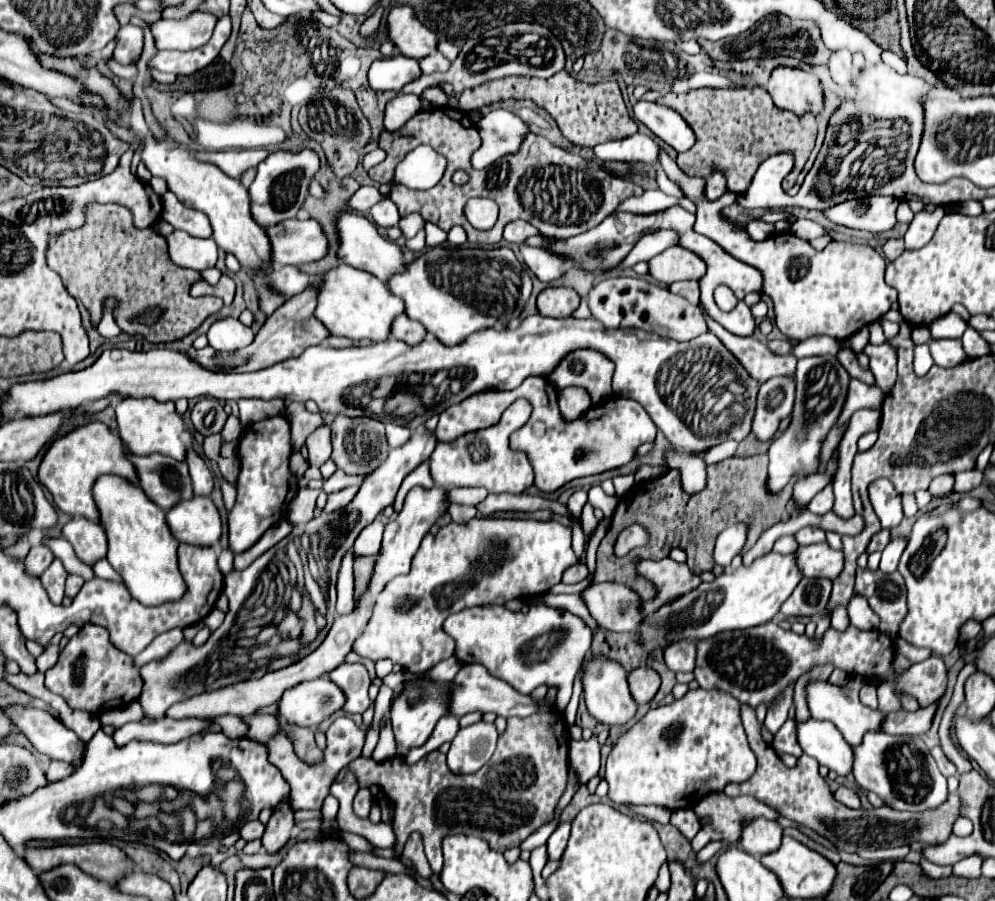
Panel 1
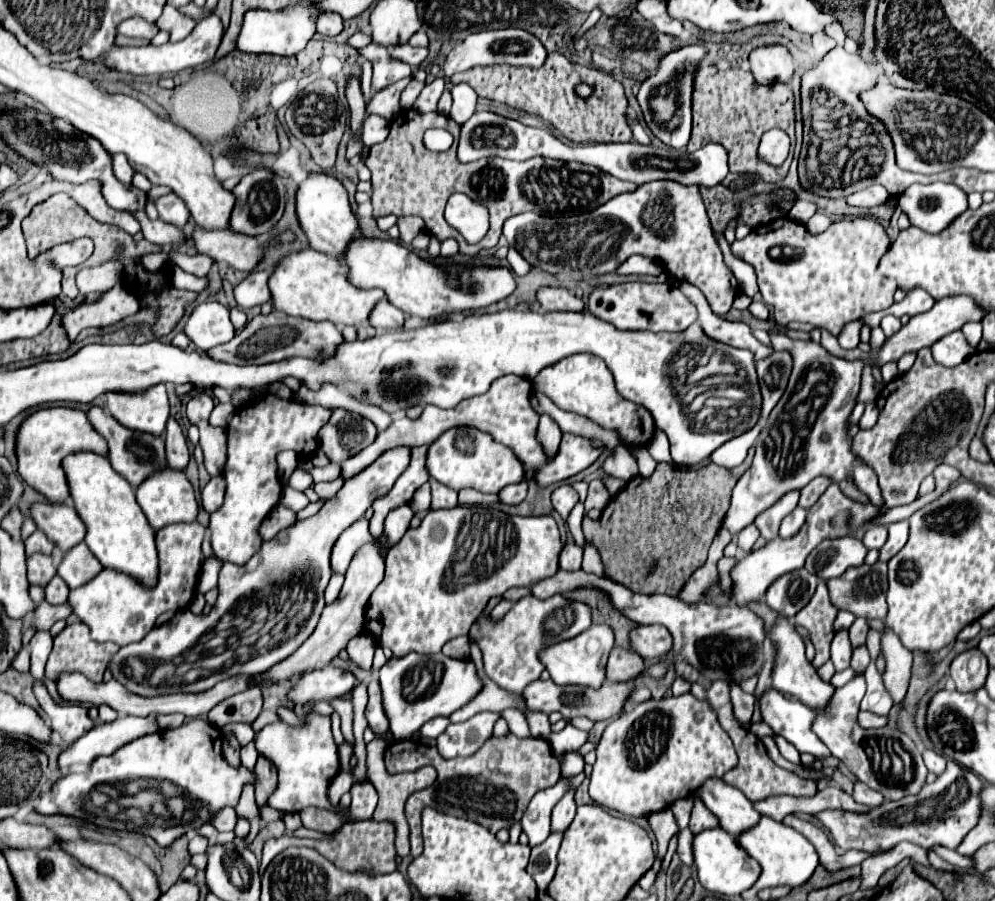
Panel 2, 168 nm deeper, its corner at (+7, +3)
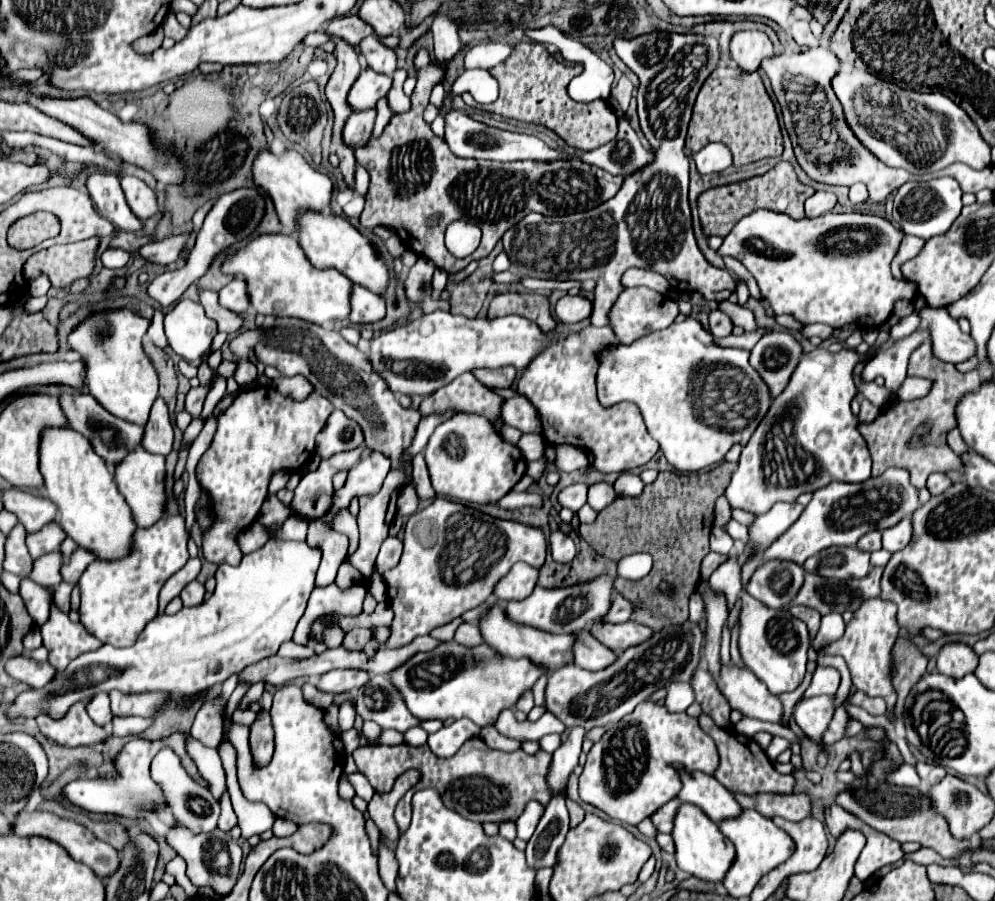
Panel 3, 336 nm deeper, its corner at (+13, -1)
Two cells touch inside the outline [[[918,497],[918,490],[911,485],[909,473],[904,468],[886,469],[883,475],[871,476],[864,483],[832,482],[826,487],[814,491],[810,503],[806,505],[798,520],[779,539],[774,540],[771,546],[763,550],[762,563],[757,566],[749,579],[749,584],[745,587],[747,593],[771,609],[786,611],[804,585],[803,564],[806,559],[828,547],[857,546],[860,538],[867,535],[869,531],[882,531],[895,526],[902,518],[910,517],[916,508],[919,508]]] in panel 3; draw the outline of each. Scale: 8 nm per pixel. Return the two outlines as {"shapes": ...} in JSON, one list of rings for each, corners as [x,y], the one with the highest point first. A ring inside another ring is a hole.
{"shapes":[[[[889,468],[883,475],[869,477],[864,483],[832,482],[826,487],[814,491],[810,503],[798,517],[798,520],[783,533],[779,539],[762,552],[762,563],[790,561],[803,566],[806,559],[832,546],[857,546],[858,541],[869,531],[882,531],[895,526],[902,518],[910,517],[919,508],[918,490],[911,485],[909,473],[904,468]]],[[[790,561],[761,563],[745,587],[747,593],[774,610],[786,611],[804,585],[803,566]]]]}

